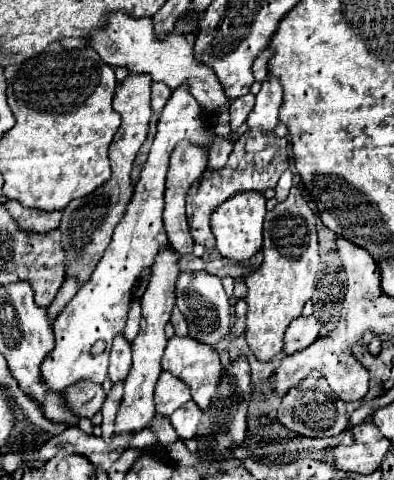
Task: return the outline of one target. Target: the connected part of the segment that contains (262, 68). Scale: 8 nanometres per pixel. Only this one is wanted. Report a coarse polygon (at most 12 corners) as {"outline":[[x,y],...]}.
{"outline":[[266,49],[254,61],[256,81],[264,81],[268,75],[268,61],[272,51]]}

